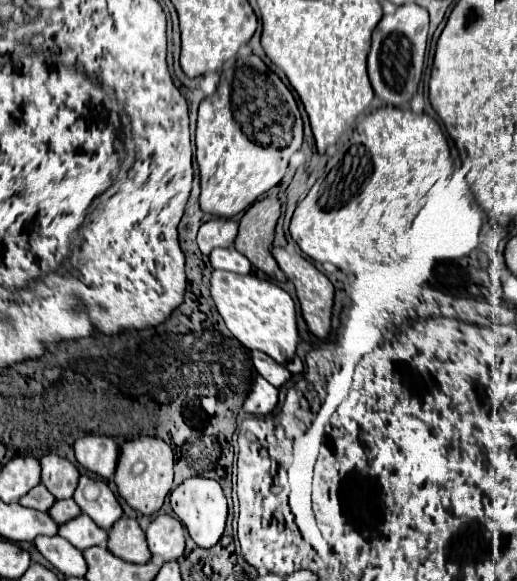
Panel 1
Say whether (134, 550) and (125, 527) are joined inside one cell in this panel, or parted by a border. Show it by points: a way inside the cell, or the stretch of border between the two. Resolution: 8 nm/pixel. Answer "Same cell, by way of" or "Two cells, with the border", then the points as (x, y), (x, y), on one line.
Same cell, by way of (121, 539)

